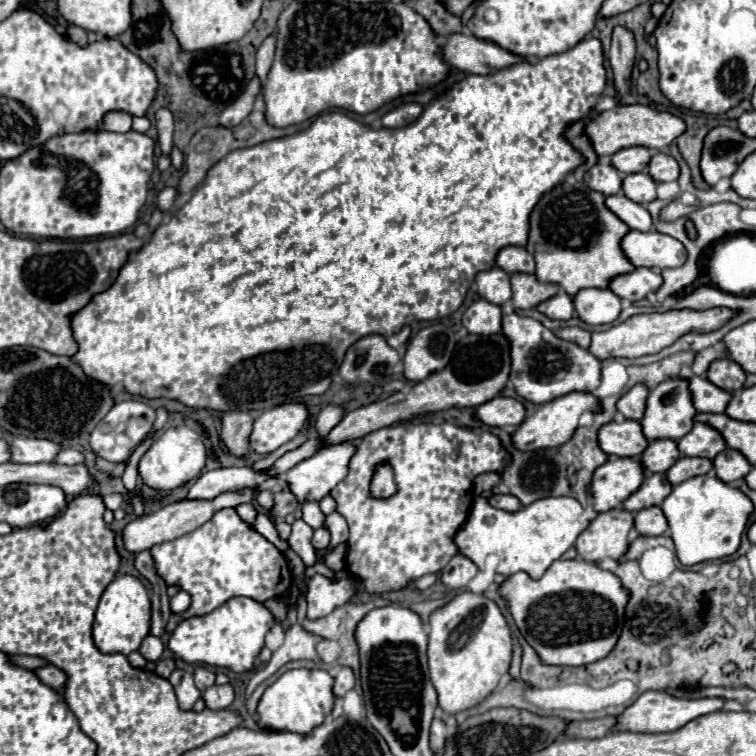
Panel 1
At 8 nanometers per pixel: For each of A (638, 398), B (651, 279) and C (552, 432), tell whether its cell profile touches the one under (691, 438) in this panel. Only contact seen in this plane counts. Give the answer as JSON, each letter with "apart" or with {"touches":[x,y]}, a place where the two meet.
{"A":"apart","B":"apart","C":"apart"}

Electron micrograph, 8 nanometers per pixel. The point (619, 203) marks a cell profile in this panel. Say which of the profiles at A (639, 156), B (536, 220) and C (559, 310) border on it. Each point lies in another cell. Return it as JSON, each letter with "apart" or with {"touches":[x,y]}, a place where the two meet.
{"A":"apart","B":{"touches":[615,214]},"C":"apart"}

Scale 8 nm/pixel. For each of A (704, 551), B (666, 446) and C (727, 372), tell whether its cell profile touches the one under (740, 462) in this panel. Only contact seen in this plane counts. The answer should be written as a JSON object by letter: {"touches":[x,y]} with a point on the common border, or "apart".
{"A":{"touches":[719,478]},"B":"apart","C":"apart"}

